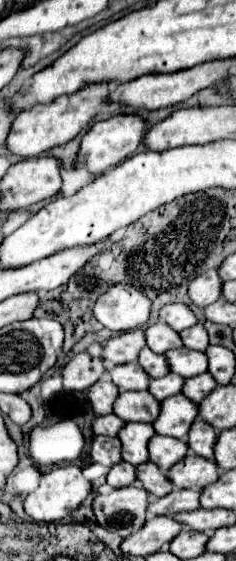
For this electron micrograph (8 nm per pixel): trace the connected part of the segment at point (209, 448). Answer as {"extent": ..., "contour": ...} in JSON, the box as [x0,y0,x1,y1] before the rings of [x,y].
{"extent":[188,420,216,460],"contour":[[[196,420],[188,432],[188,448],[194,450],[198,456],[212,460],[214,458],[214,442],[216,442],[216,430],[206,424],[204,420]]]}

